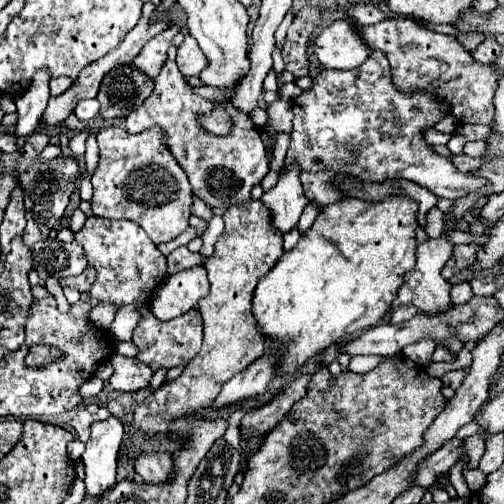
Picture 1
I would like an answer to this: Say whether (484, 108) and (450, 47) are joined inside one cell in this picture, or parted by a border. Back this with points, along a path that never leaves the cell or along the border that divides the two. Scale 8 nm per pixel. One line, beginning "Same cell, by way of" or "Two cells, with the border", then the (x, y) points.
Same cell, by way of (470, 98), (466, 74), (459, 68)

